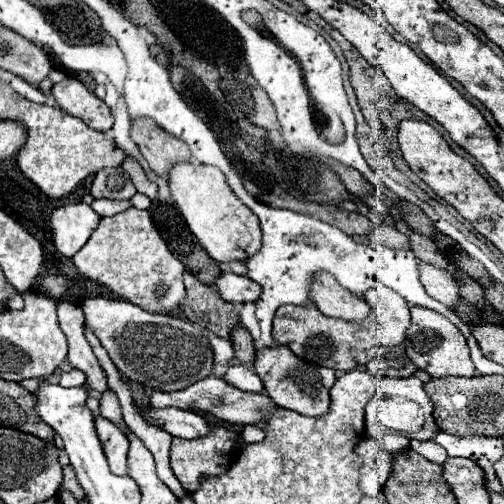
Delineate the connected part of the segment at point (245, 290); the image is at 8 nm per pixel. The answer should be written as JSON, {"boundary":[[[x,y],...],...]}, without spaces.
{"boundary":[[[224,272],[218,280],[218,294],[226,300],[226,302],[256,302],[262,294],[262,286],[256,284],[254,280],[250,280],[248,276],[238,276],[232,272]]]}

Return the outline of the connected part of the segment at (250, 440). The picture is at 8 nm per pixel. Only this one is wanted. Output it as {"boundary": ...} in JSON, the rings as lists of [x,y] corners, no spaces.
{"boundary":[[[248,424],[244,426],[242,430],[242,438],[246,444],[254,444],[254,442],[260,442],[264,438],[264,430],[260,426],[254,426],[254,424]]]}

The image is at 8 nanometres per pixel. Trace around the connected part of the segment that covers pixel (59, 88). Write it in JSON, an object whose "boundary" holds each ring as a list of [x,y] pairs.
{"boundary":[[[68,76],[62,82],[58,82],[52,88],[52,96],[64,112],[80,118],[84,124],[88,124],[94,130],[106,132],[114,124],[110,108],[104,104],[104,100],[88,92],[86,86],[76,78]]]}

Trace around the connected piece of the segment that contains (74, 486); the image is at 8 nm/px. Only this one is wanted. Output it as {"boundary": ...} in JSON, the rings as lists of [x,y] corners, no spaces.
{"boundary":[[[64,468],[64,482],[62,482],[62,490],[68,490],[78,502],[84,500],[84,490],[80,488],[78,480],[76,480],[76,474],[72,472],[72,468]]]}

